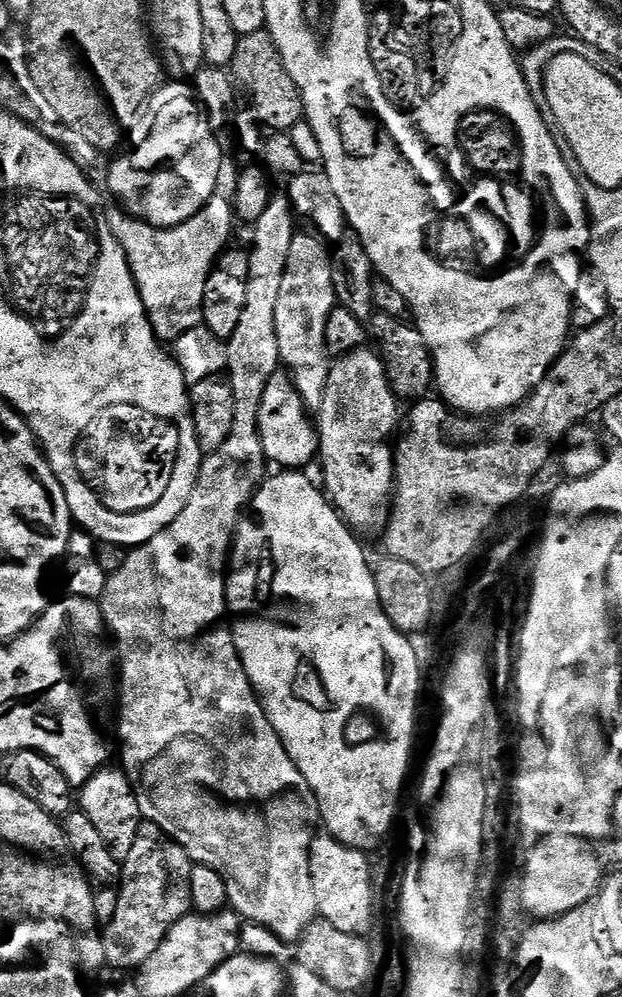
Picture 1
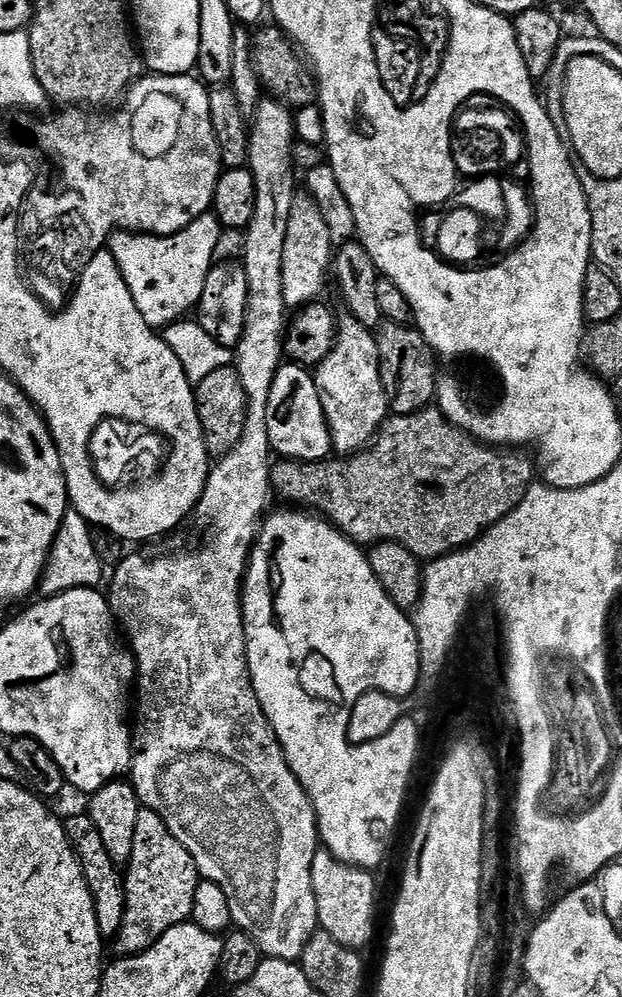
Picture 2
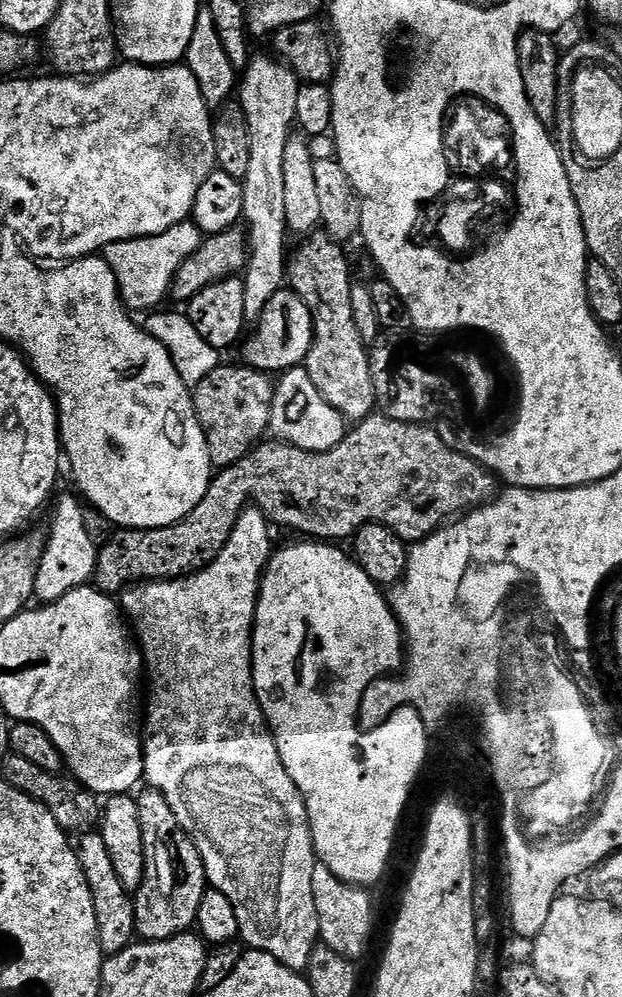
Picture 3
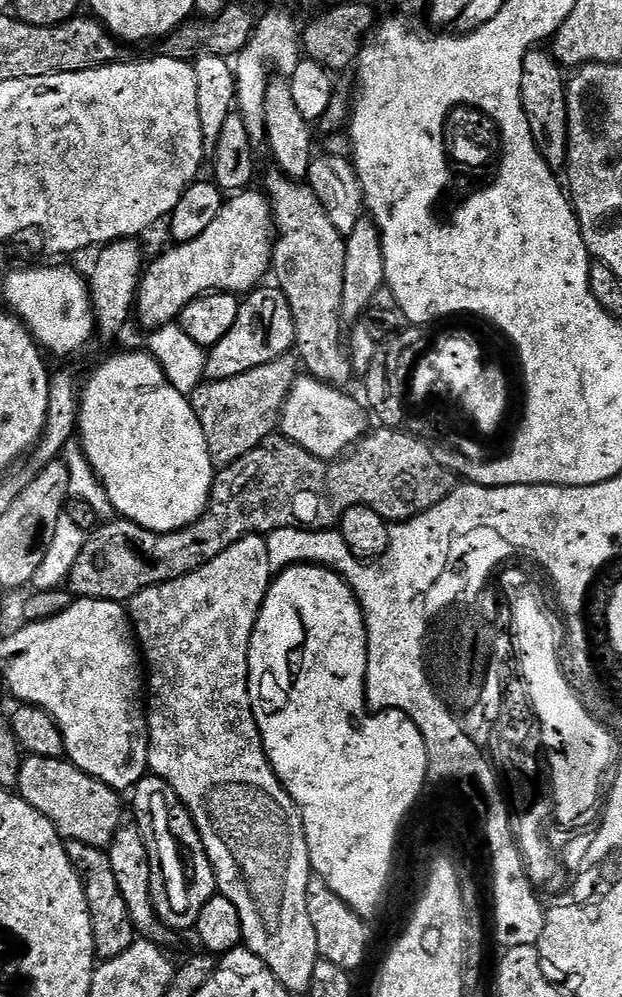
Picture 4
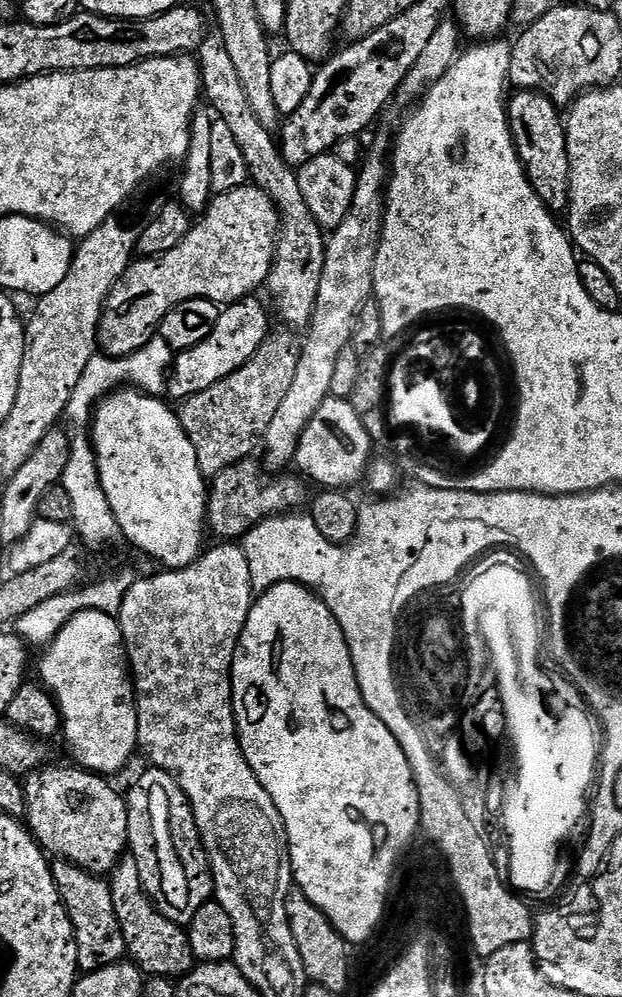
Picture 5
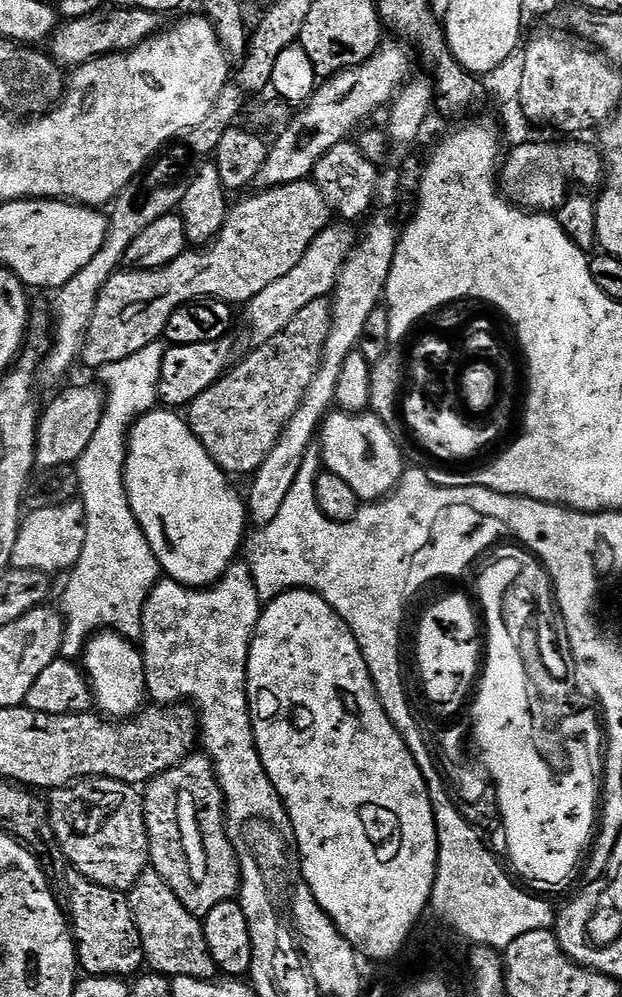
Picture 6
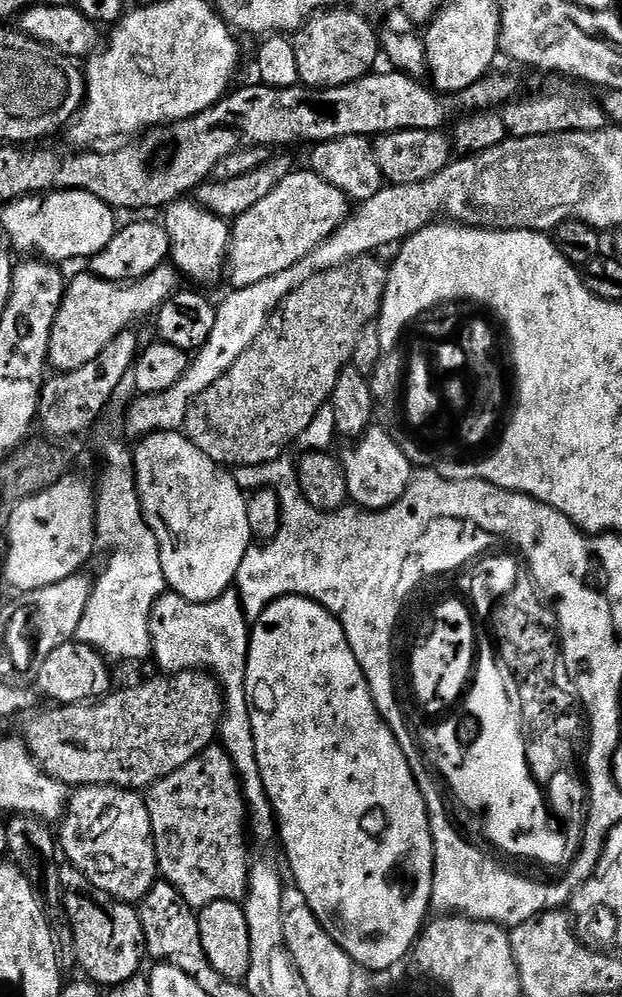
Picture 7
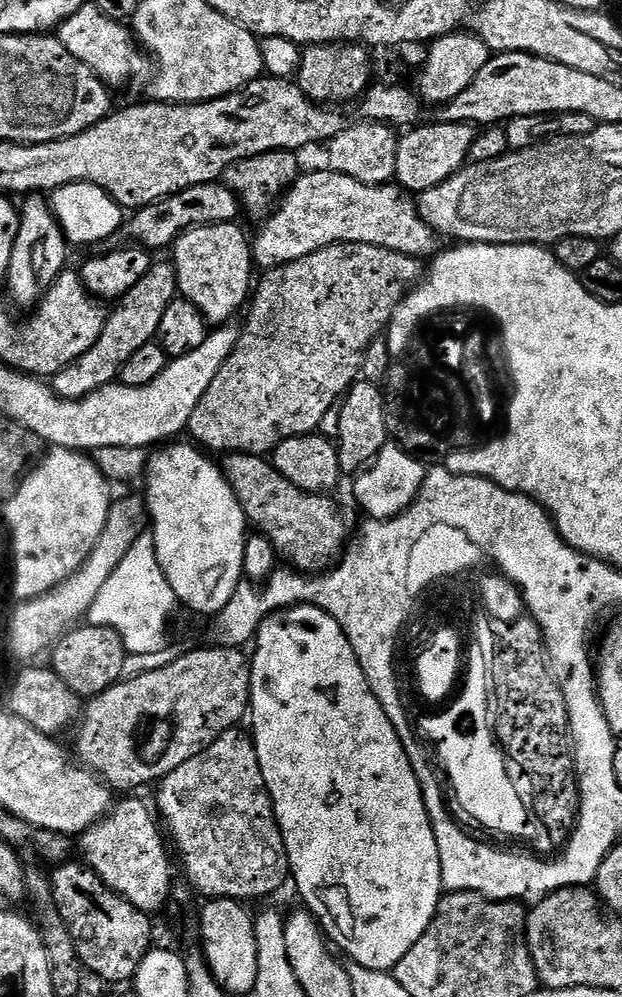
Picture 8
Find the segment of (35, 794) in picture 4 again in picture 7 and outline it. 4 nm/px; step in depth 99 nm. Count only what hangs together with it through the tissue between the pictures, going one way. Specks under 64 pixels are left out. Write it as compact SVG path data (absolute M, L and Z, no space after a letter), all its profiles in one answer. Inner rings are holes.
M115 784L77 787L69 795L68 807L58 824L58 848L63 859L68 859L89 880L87 883L91 887L110 894L116 900L139 902L158 883L155 838L147 802L139 791L131 788L117 788Z

